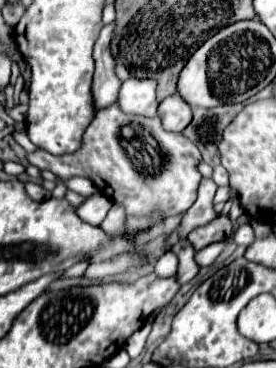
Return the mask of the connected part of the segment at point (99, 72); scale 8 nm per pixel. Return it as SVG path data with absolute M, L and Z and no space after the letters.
M115 22L107 24L101 30L101 36L95 44L95 78L93 78L93 94L95 94L95 110L109 106L117 100L121 90L121 80L115 72L115 58L111 54L111 38L113 38Z

